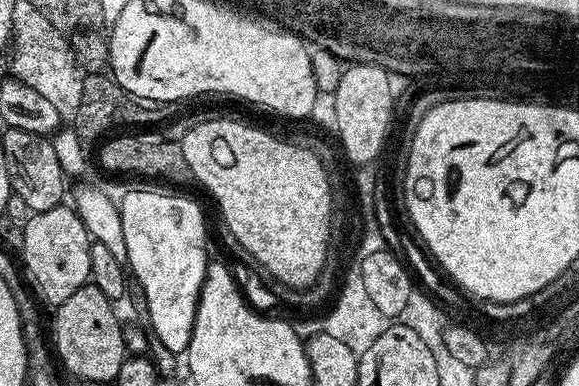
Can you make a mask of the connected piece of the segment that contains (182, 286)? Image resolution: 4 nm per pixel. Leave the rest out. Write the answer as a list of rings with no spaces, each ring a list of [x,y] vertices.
[[[130,191],[120,199],[124,240],[127,245],[128,267],[142,286],[146,298],[144,311],[150,314],[149,330],[153,338],[159,339],[174,353],[181,356],[190,348],[194,318],[198,308],[198,295],[206,276],[206,219],[202,207],[186,195],[169,195],[166,191]]]

